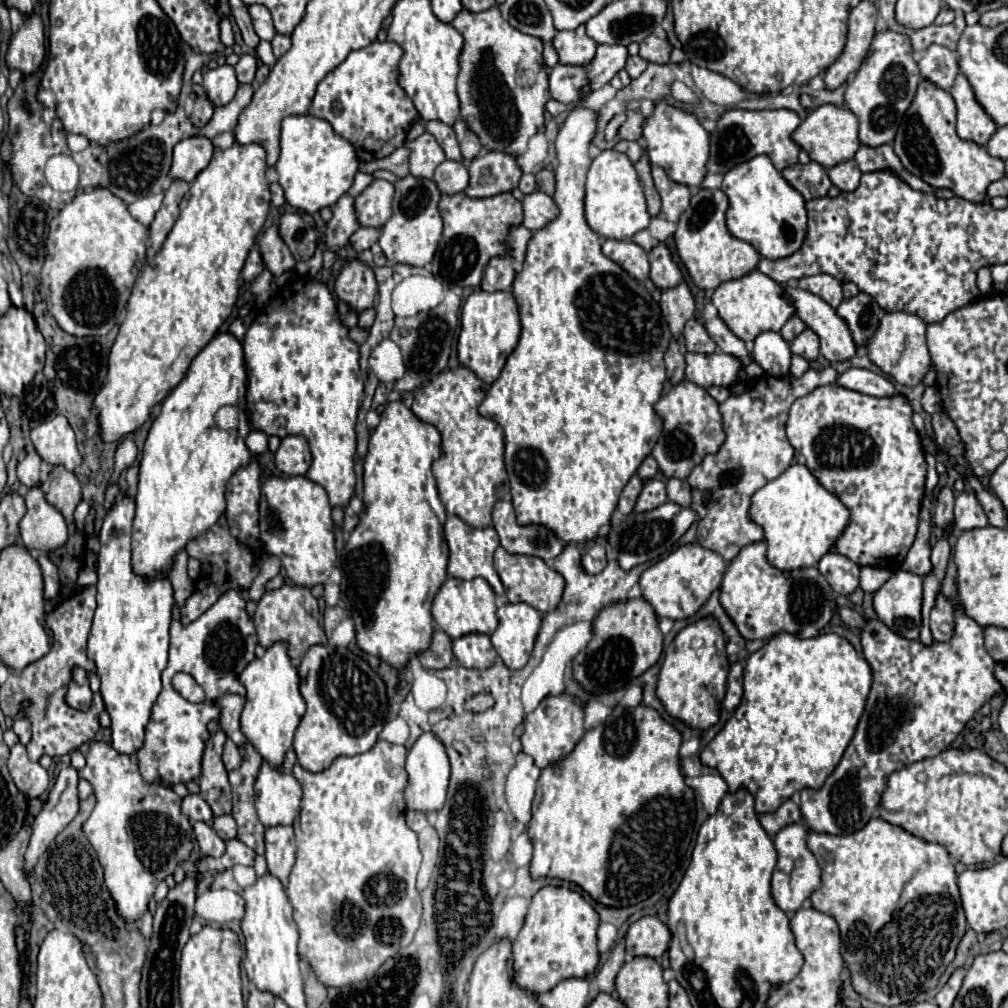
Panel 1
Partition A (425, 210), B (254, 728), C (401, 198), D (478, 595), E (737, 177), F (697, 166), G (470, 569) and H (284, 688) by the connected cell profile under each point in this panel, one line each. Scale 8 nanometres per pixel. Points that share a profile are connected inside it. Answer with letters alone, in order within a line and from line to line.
A C
B H
D
E
F
G

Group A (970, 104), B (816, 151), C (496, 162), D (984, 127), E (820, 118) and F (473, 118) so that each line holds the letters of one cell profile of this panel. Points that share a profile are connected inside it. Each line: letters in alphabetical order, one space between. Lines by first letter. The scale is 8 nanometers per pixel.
A D
B E
C
F

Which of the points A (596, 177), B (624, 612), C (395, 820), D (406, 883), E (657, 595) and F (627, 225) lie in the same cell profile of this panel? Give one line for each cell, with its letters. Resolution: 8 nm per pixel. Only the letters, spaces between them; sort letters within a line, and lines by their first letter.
A F
B
C D
E

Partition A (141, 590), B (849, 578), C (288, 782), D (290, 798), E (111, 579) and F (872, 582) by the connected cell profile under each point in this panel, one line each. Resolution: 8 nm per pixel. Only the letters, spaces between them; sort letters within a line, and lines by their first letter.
A E
B
C D
F

